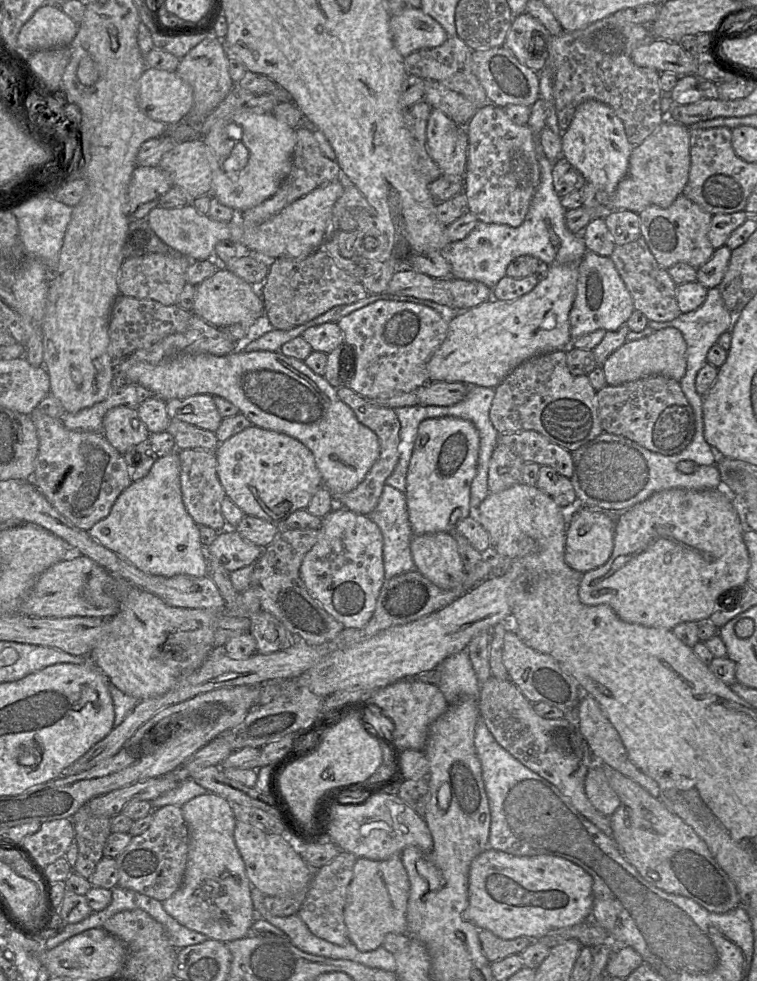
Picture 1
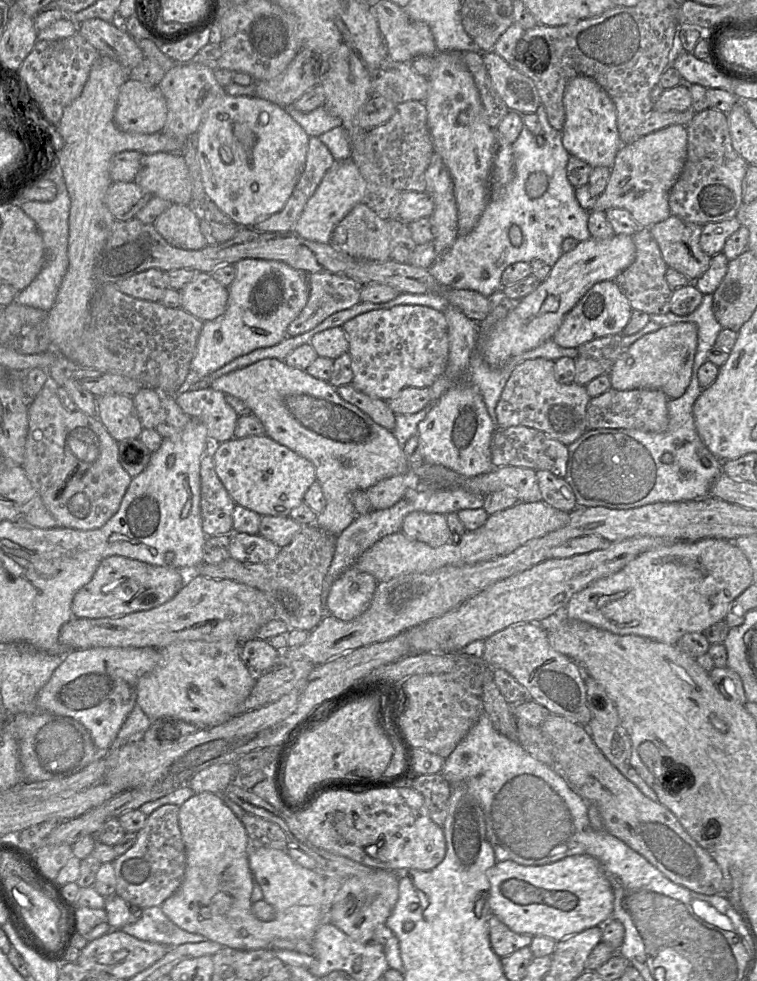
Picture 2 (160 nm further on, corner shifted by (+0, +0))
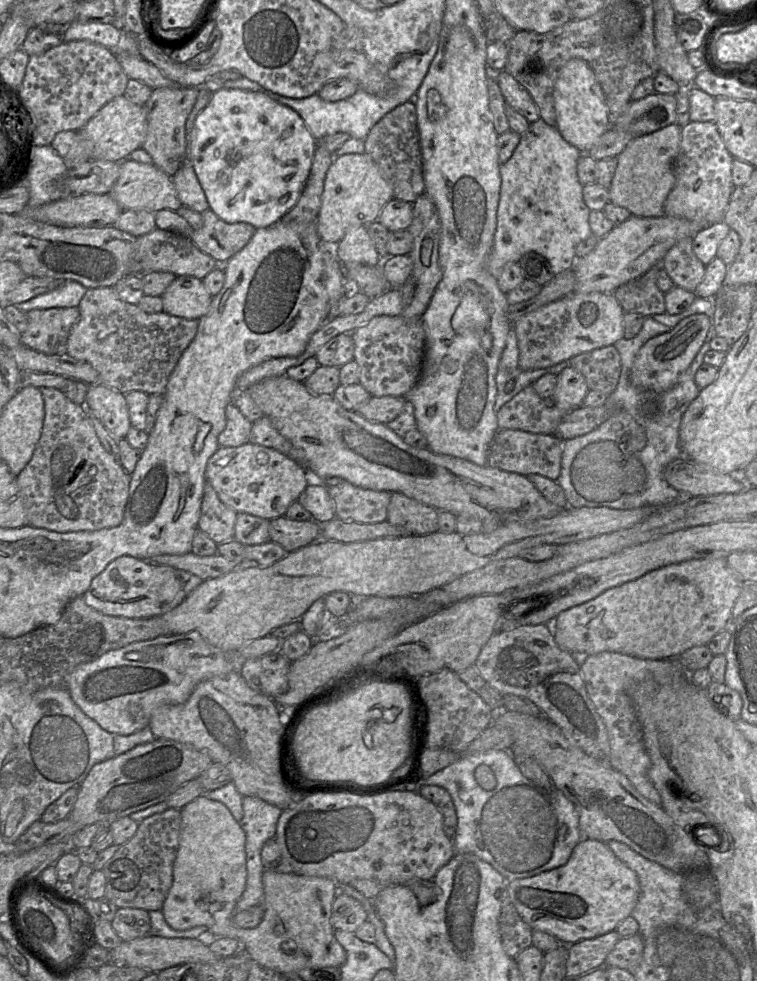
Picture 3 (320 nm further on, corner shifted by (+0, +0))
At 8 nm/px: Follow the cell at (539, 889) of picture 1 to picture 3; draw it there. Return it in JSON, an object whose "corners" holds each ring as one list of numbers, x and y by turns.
{"corners":[[581,839,565,865,531,877,508,881,507,885,507,895,521,918,533,930,550,933,565,945,616,930,622,920,631,916,639,894,637,874,614,854,607,843,593,839]]}

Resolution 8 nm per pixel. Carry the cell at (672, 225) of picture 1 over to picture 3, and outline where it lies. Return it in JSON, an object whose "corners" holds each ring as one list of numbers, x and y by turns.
{"corners":[[693,237,679,240,667,252,661,267,666,270,675,286,691,292,695,292,706,271,706,265,693,250]]}

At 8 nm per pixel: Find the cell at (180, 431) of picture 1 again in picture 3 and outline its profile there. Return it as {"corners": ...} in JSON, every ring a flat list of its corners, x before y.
{"corners":[[113,287,87,289,78,308,80,318,71,329,66,353,75,359,91,364,100,376,100,383,124,394,131,391,147,393,149,395,149,403,145,431,150,433,155,426,170,375,184,351,195,338,199,320,173,316,163,311,153,314,146,313,137,304,121,300]]}

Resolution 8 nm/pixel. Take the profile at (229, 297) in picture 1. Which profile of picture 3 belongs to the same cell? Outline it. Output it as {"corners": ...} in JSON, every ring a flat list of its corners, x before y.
{"corners":[[193,276,177,277,161,295,163,312,186,319,197,319,206,315,213,296,203,281]]}

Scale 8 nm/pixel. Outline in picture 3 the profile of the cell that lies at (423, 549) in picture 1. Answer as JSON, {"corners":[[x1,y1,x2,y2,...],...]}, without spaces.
{"corners":[[400,492,391,494,387,521,413,535,439,531,439,511]]}

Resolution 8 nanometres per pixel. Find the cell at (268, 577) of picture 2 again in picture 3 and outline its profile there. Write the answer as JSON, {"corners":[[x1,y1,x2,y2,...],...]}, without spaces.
{"corners":[[192,551,182,555,158,555,149,560,149,562,182,569,203,580,218,578,241,565,222,555,198,556]]}

